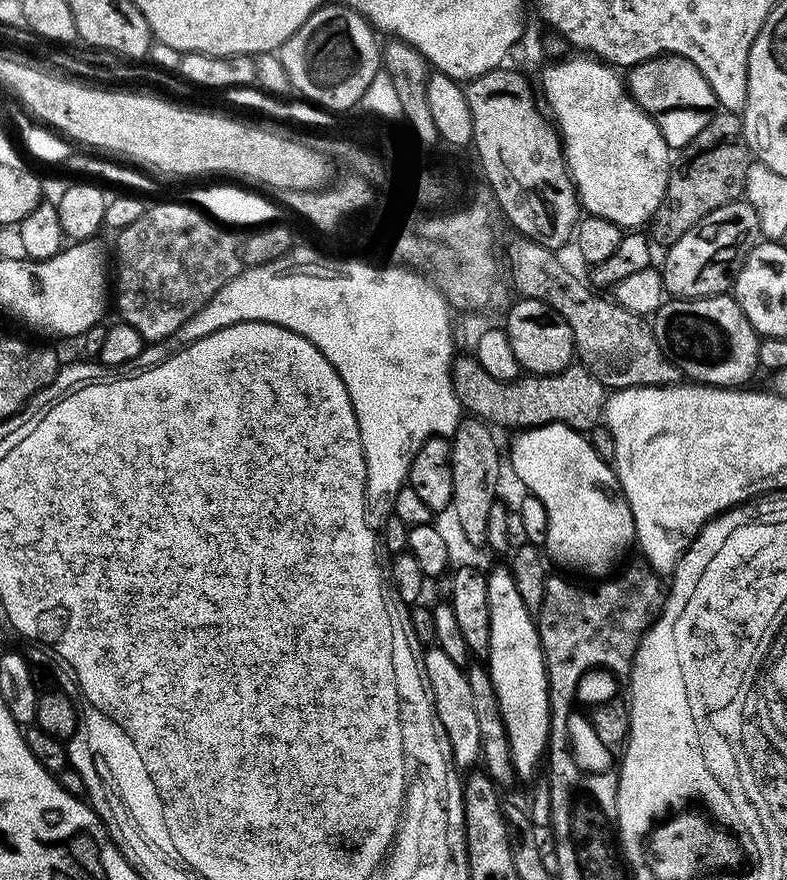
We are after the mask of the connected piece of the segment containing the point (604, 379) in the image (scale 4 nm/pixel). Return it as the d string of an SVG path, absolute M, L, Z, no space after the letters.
M516 238L516 241L508 248L508 266L506 262L506 272L512 275L512 284L520 291L519 295L525 300L537 300L538 302L546 302L546 306L550 306L550 310L554 310L566 322L566 326L570 326L570 334L574 334L574 346L576 347L576 356L579 363L583 364L588 369L590 374L594 374L594 378L598 378L598 382L602 382L605 389L615 390L617 388L662 388L666 384L679 384L682 380L682 373L680 368L672 360L665 356L662 346L658 346L658 338L654 334L651 323L645 317L639 316L637 312L626 310L621 304L617 304L615 299L608 298L608 300L600 300L601 293L593 290L590 287L587 279L579 280L562 261L559 260L557 253L553 249L542 246L533 240L526 240L523 238Z

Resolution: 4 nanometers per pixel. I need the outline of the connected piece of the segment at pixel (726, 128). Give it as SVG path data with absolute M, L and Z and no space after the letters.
M719 111L702 133L679 149L679 158L669 167L666 194L648 224L649 239L661 248L678 241L687 230L718 207L731 204L744 192L752 155L745 142L743 119L733 112Z

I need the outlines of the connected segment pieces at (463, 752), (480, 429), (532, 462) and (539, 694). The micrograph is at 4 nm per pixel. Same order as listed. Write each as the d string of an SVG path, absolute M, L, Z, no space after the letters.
M435 646L425 649L421 659L422 672L433 699L436 721L447 747L452 754L452 761L457 769L471 769L481 757L481 722L478 698L472 681L464 674L465 669L451 661L446 652Z
M461 419L456 432L450 437L452 446L452 473L454 474L454 494L451 515L456 515L460 532L472 544L486 545L487 523L490 508L498 500L496 487L500 484L500 448L496 445L497 433L483 420Z
M564 424L525 428L513 436L516 437L512 440L512 472L528 487L525 489L539 498L542 506L546 506L548 533L543 547L547 559L553 565L561 564L564 568L596 576L592 578L607 577L625 559L623 556L627 554L628 547L633 547L636 538L634 514L626 502L613 465L609 461L607 464L596 453L595 446L588 441L589 437L585 433L576 432Z
M511 567L496 568L489 571L487 577L490 650L486 657L486 671L493 682L500 718L505 726L512 770L521 781L528 780L535 774L540 759L546 756L548 733L552 731L552 711L548 709L548 671L544 665L537 621L514 587Z

